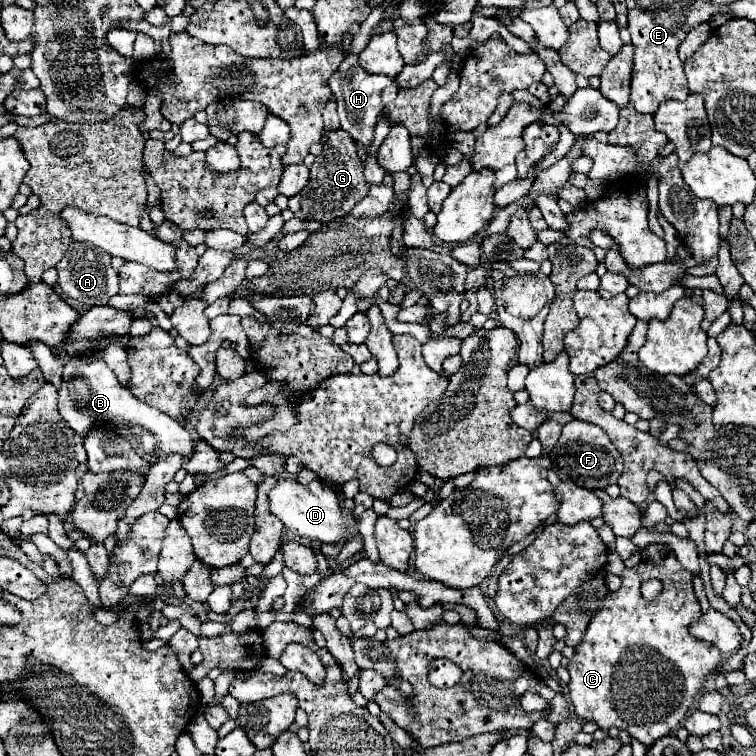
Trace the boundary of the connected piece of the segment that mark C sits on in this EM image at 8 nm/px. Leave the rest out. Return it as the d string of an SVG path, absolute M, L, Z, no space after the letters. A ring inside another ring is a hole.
M669 553L659 565L641 563L639 567L625 569L621 579L621 589L607 595L603 609L593 615L583 641L575 647L577 653L567 667L571 673L569 697L579 719L595 721L603 731L611 727L623 729L649 747L681 727L689 709L699 699L703 685L721 665L721 653L689 633L691 621L697 621L703 613L691 587L693 575L681 567L673 553ZM647 579L659 579L663 583L663 591L655 601L647 601L639 593L641 583Z

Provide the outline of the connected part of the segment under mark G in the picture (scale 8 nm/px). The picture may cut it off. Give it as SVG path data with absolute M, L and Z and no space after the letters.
M343 129L327 133L327 143L323 143L323 153L315 159L311 167L311 179L301 193L289 199L289 209L295 217L313 221L313 207L355 207L369 191L363 177L363 163L357 157L355 141L343 133Z

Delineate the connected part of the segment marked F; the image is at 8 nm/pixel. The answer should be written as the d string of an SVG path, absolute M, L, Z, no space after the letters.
M573 419L563 427L563 433L551 453L553 471L559 475L565 483L575 483L579 487L597 491L607 489L609 485L617 483L623 473L623 455L617 451L617 447L611 443L607 433L599 429L599 425Z

